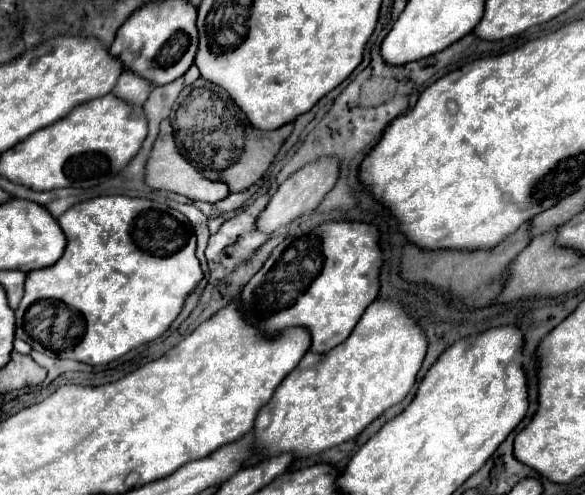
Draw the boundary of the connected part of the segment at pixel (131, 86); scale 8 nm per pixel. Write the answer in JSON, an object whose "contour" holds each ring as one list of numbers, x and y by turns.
{"contour":[[123,70,117,86,113,88,113,94,119,96,119,98,123,98,123,100,127,100,129,104,141,106,147,100,147,96,149,96,151,90,153,90,153,86,145,78,137,76,131,70]]}

